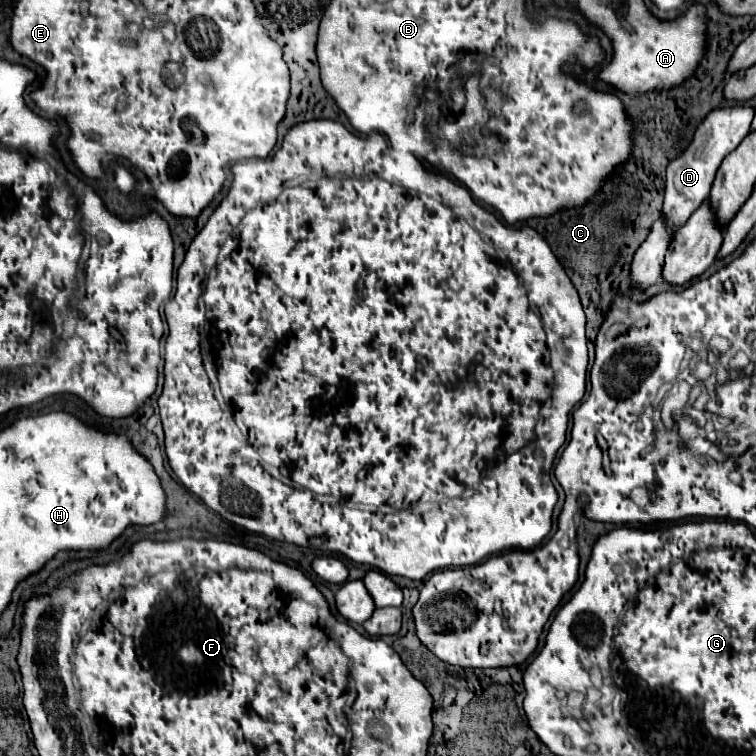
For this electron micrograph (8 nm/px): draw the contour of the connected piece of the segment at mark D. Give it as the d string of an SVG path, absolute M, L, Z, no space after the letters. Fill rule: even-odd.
M727 106L727 108L715 108L711 110L701 124L695 128L691 142L683 148L683 152L673 158L667 166L667 182L665 182L665 206L663 206L663 216L667 222L673 226L677 232L679 226L685 224L685 220L701 206L701 202L709 196L715 172L721 164L721 160L733 152L739 142L749 134L751 130L751 120L753 120L755 108L751 106Z

